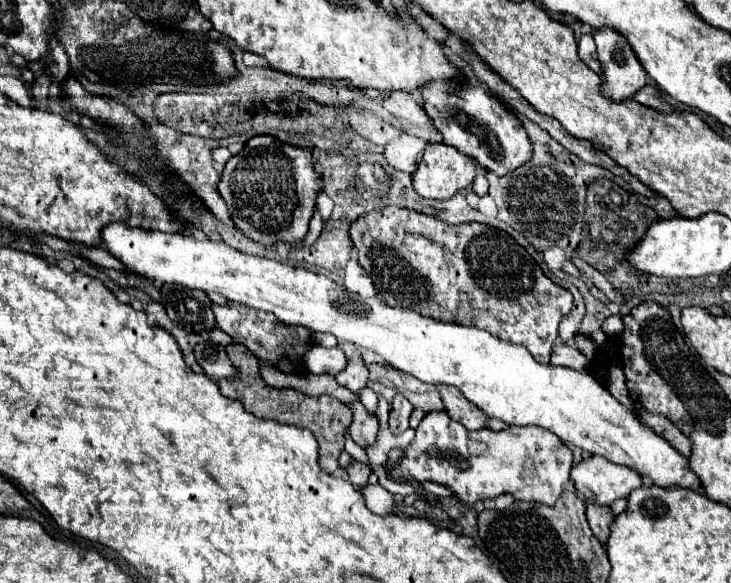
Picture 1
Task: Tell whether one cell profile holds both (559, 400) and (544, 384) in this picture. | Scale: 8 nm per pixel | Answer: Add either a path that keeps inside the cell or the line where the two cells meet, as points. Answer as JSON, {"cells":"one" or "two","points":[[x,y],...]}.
{"cells":"one","points":[[550,393]]}

